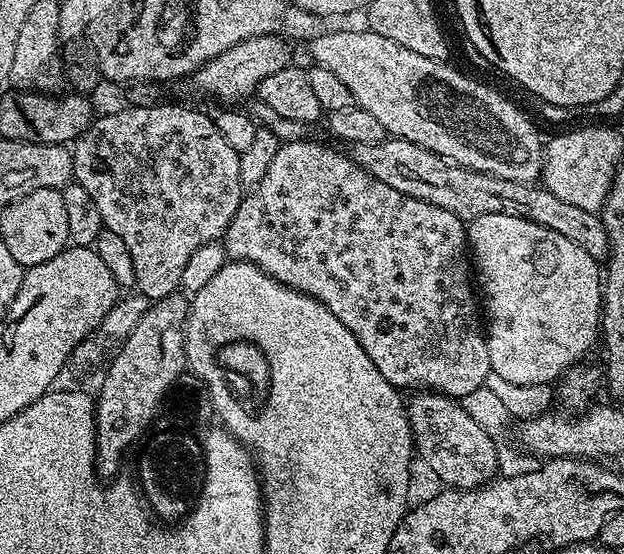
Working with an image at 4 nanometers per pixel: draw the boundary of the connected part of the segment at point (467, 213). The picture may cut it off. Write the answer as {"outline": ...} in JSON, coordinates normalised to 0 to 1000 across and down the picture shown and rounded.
{"outline":[[[622,245],[596,262],[563,262],[559,282],[591,316],[611,323],[611,330],[623,330],[630,345],[643,345],[643,352],[655,352],[700,374],[713,374],[744,403],[753,403],[760,392],[779,384],[840,392],[880,417],[893,417],[893,424],[905,424],[912,439],[925,439],[925,446],[931,446],[931,453],[939,453],[954,471],[965,473],[973,462],[973,426],[965,390],[902,365],[869,332],[822,330],[822,323],[803,323],[724,298],[715,283],[660,255],[647,255],[644,247]]]}

